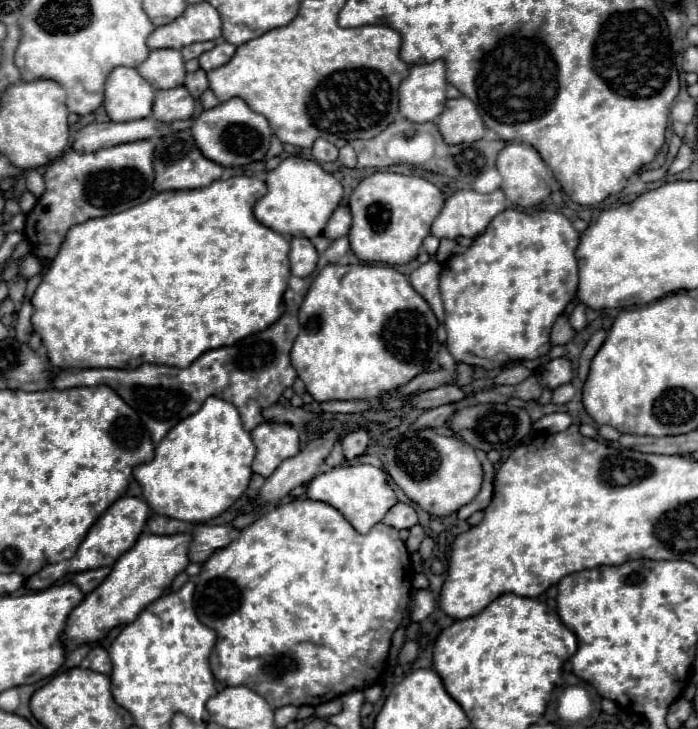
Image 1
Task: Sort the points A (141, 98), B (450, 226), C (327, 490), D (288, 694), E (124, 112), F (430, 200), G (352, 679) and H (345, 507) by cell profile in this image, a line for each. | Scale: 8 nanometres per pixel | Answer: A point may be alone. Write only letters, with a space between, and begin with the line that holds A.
A E
B
C H
D G
F

